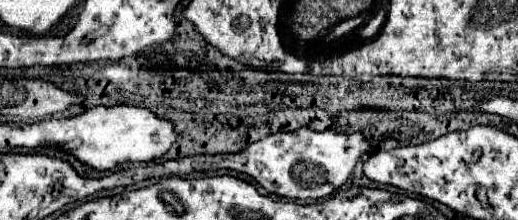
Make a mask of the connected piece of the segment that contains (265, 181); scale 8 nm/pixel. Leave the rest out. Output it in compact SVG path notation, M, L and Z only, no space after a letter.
M298 128L294 132L266 136L250 144L250 150L246 152L226 154L226 168L252 176L270 194L300 200L320 200L330 196L348 180L360 154L366 150L368 142L360 132L338 134L334 130L316 132L312 128Z

